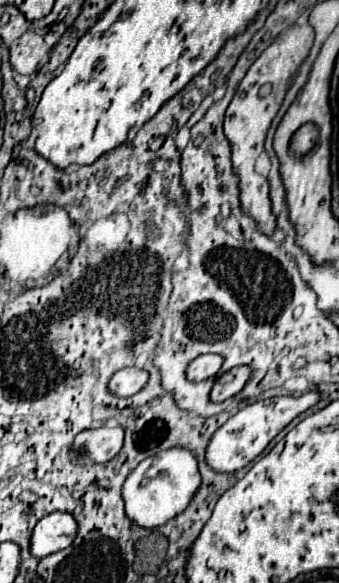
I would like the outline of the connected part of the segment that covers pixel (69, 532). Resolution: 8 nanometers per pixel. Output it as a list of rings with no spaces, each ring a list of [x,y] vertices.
[[[54,511],[38,521],[32,535],[30,551],[34,557],[46,557],[66,549],[78,533],[78,521],[72,513]]]

